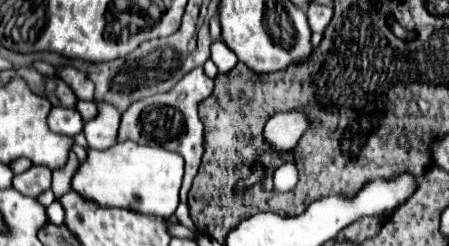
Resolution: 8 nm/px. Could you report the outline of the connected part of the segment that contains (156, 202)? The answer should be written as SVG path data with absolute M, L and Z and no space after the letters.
M134 141L118 143L110 149L88 149L86 159L72 177L72 191L96 203L98 207L116 207L140 213L172 217L178 207L178 191L184 175L184 159L178 153L158 145L138 145Z

